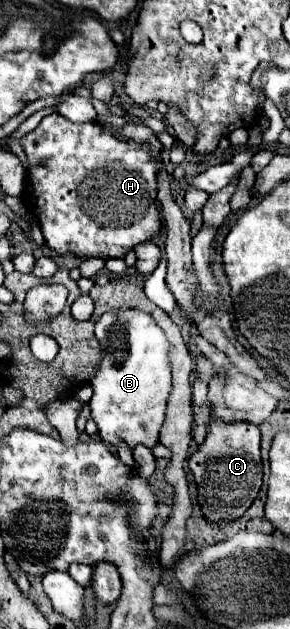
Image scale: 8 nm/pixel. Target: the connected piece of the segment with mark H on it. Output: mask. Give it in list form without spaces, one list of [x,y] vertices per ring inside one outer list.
[[[49,114],[33,132],[21,136],[19,142],[31,166],[21,200],[37,218],[45,244],[57,254],[71,252],[81,258],[125,258],[125,254],[139,242],[157,238],[161,230],[161,216],[157,212],[157,162],[151,150],[141,146],[161,146],[161,142],[147,126],[127,124],[123,140],[113,136],[109,130],[99,128],[97,122],[73,124],[59,114]]]

